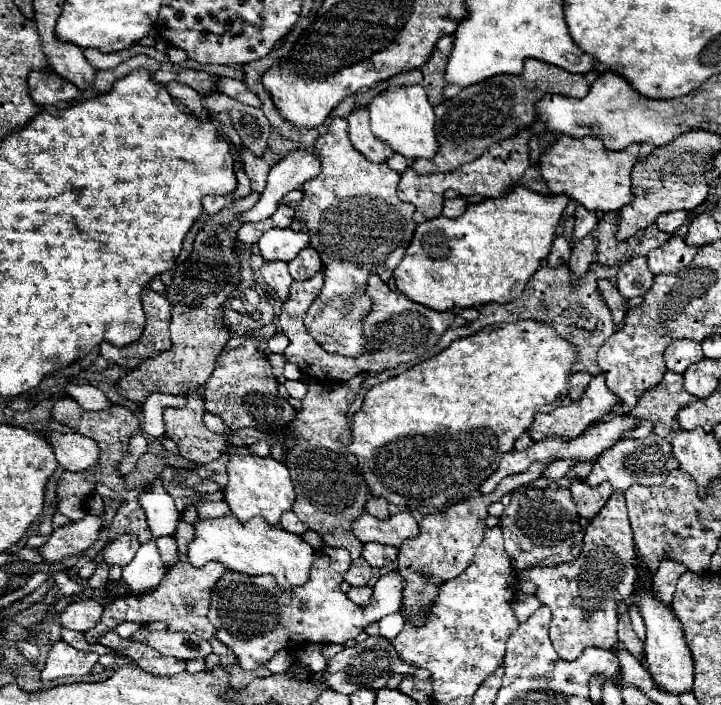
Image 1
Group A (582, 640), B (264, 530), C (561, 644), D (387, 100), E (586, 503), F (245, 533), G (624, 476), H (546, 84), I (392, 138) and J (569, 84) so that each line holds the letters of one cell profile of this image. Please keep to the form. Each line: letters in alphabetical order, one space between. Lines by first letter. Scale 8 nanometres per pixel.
A C
B F
D I
E
G
H J

